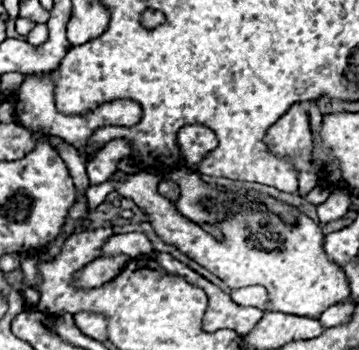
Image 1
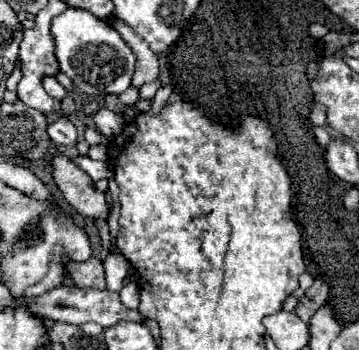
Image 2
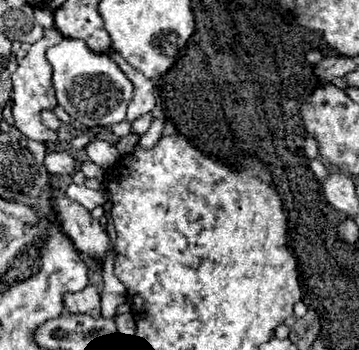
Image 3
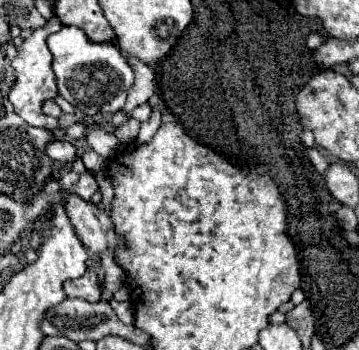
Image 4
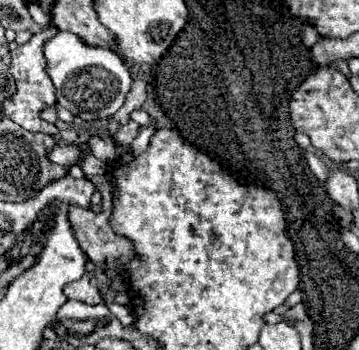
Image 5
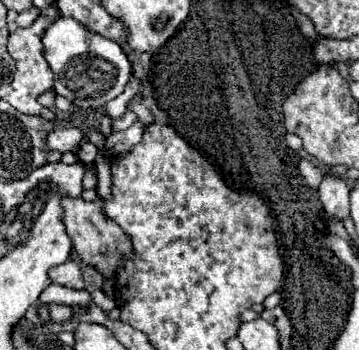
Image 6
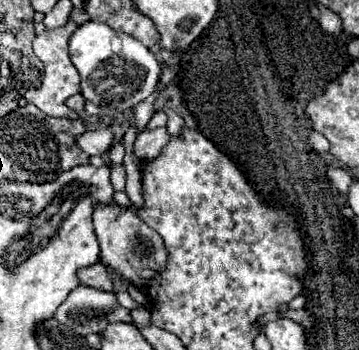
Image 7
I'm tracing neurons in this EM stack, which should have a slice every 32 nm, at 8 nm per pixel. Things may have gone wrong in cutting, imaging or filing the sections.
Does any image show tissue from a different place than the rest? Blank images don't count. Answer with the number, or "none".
1

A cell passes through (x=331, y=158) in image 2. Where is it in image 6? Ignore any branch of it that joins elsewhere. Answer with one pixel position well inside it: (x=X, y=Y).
(x=334, y=193)

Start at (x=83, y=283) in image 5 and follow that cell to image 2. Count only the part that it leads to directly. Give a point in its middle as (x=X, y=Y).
(x=90, y=274)

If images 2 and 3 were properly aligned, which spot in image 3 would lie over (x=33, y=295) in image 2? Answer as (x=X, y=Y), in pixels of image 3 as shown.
(x=28, y=325)

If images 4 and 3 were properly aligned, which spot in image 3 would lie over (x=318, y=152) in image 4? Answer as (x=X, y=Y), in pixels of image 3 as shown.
(x=319, y=165)

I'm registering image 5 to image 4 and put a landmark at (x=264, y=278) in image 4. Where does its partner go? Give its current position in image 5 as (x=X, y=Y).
(x=263, y=279)

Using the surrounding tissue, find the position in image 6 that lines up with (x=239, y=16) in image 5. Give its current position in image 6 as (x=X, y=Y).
(x=240, y=12)

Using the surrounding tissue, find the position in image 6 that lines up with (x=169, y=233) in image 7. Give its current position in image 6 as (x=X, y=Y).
(x=141, y=231)

